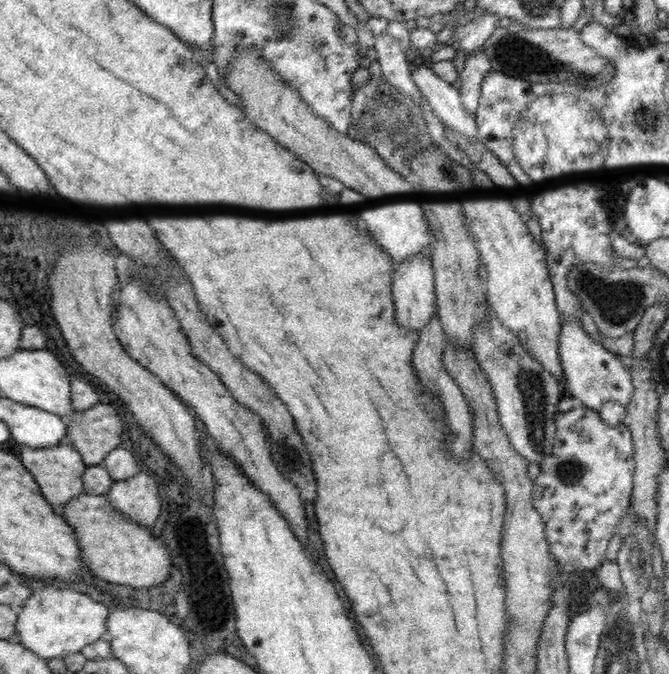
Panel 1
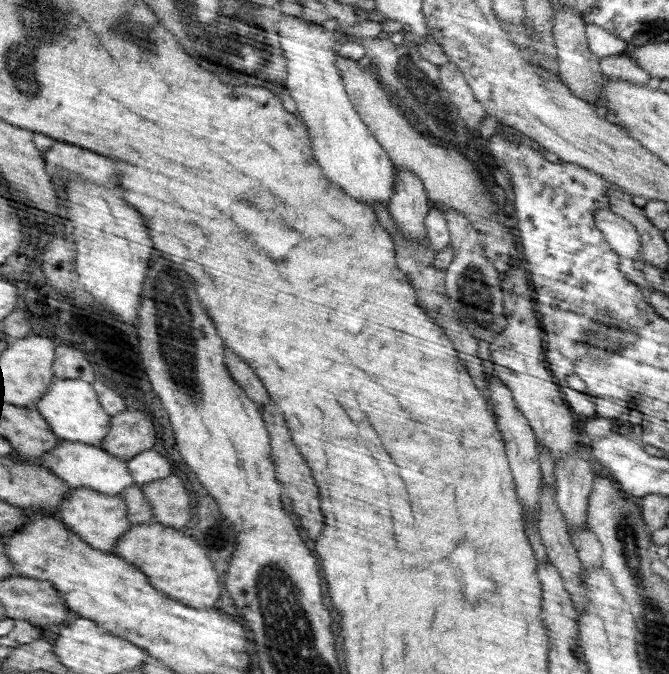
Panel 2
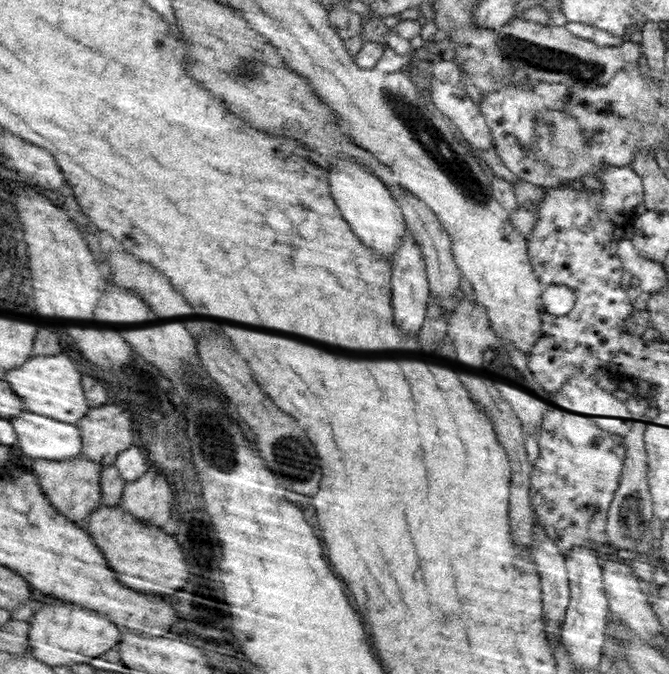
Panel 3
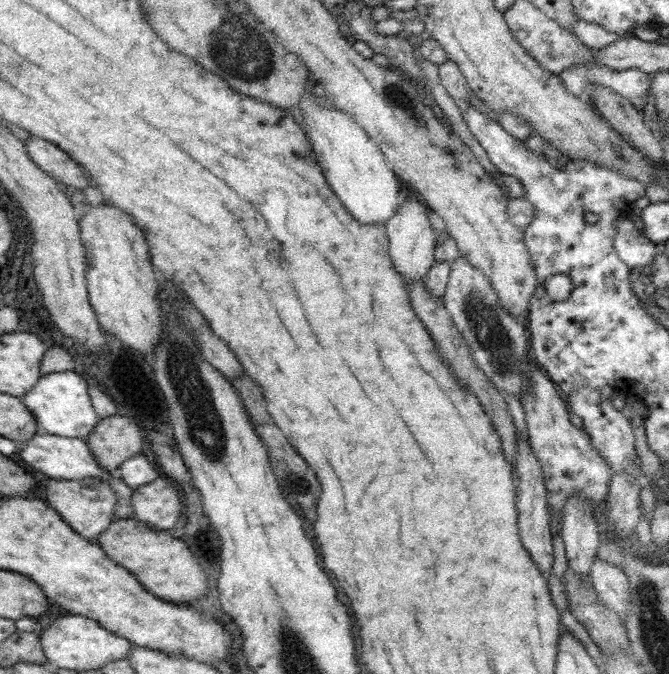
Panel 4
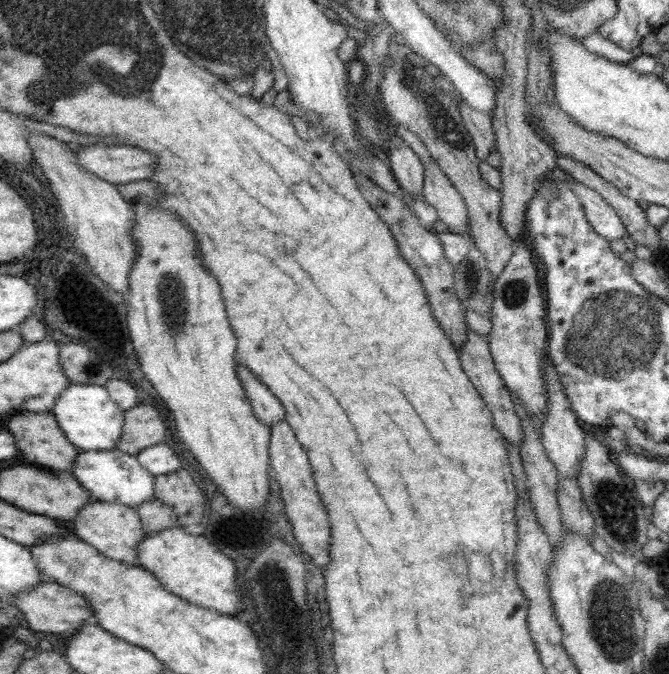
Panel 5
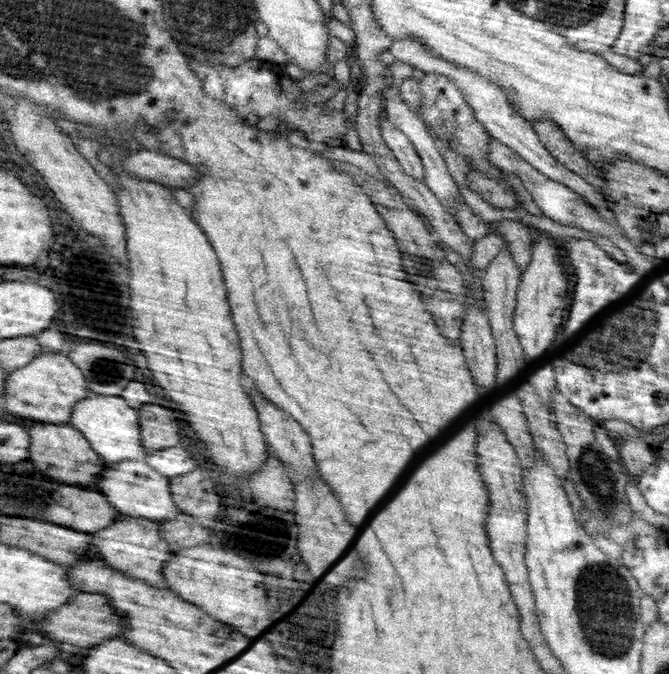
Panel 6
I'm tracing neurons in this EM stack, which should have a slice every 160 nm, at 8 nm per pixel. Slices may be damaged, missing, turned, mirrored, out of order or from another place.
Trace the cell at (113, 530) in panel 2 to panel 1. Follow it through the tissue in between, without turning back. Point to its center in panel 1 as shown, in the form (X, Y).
(60, 471)

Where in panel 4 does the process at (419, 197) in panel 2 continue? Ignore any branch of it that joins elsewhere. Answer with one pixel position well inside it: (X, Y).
(412, 251)

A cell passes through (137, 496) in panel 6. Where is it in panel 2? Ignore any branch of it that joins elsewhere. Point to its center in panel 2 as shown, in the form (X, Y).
(81, 465)

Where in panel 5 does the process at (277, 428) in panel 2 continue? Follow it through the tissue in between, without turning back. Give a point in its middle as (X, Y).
(313, 526)

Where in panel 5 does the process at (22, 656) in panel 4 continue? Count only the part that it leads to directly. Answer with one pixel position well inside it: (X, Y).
(46, 665)

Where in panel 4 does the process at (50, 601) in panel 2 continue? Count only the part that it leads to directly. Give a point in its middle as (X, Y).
(5, 594)

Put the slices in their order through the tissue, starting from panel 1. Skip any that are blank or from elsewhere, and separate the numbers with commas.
1, 3, 4, 2, 5, 6

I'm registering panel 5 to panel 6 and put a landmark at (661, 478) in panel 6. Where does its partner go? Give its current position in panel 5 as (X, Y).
(668, 487)

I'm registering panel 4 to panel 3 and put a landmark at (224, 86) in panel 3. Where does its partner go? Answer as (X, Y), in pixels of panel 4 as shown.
(225, 76)

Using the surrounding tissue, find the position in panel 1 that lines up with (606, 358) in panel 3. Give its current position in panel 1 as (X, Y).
(607, 332)

